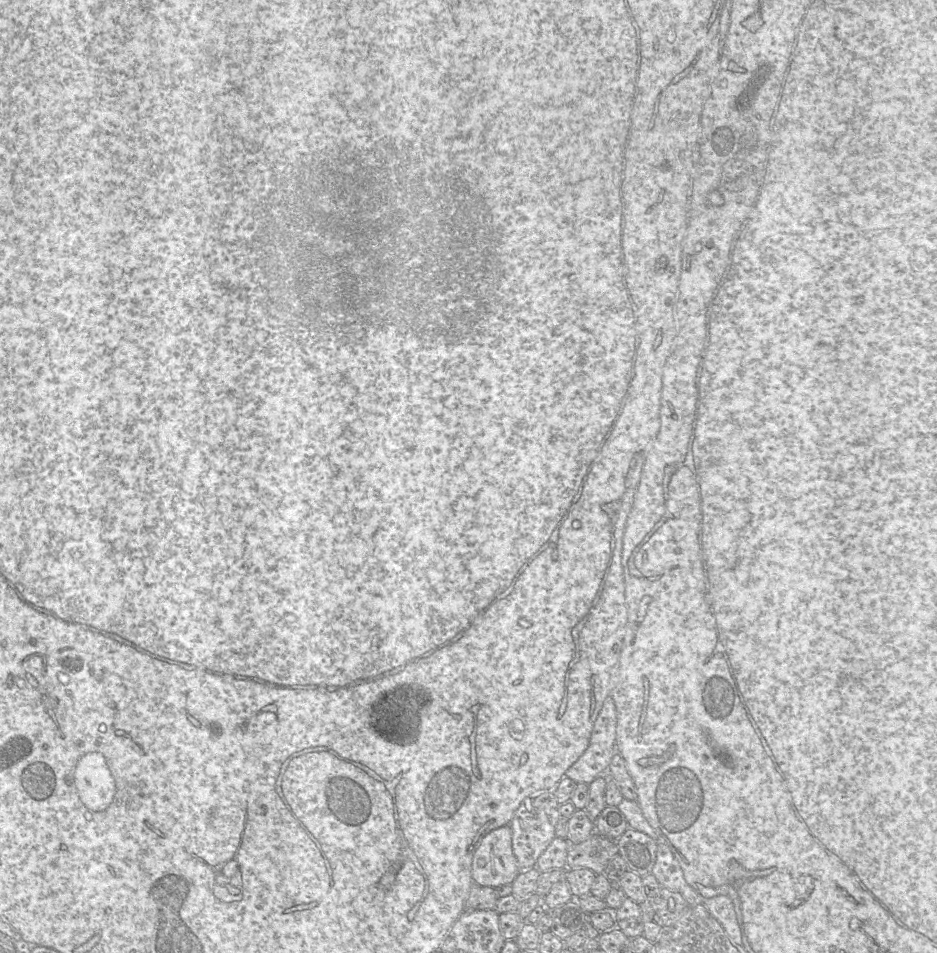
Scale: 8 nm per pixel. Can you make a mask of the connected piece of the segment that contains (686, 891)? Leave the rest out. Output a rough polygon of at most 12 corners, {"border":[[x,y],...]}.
{"border":[[665,841],[657,842],[651,873],[661,887],[701,904]]}

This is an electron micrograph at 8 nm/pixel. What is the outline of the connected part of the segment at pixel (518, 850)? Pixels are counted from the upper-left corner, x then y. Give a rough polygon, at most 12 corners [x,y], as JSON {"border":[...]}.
{"border":[[554,792],[523,800],[509,822],[520,870],[556,837]]}

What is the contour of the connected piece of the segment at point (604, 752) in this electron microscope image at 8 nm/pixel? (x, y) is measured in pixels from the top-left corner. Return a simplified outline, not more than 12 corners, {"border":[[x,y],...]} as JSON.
{"border":[[609,696],[587,749],[565,772],[589,785],[616,753],[616,706]]}

